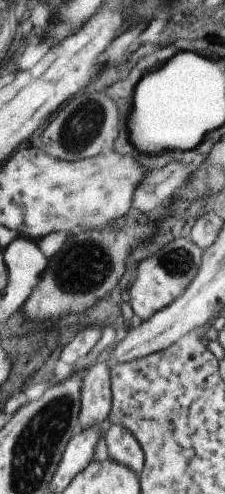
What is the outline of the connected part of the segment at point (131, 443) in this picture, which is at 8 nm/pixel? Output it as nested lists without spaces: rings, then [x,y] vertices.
[[[112,423],[104,435],[106,449],[108,449],[109,458],[128,467],[138,477],[143,467],[143,452],[140,441],[127,431],[122,425]]]

